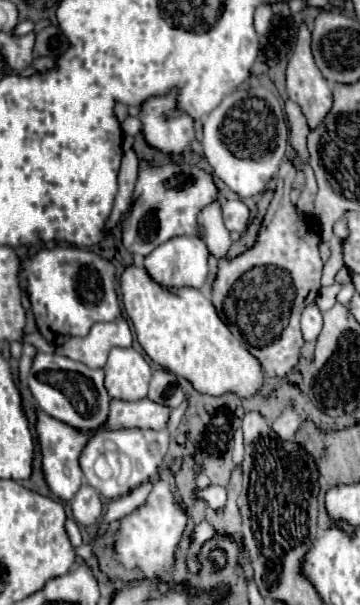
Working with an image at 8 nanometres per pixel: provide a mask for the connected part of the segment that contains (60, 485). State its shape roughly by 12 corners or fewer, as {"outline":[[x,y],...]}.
{"outline":[[38,413],[42,469],[52,493],[82,487],[82,433]]}

